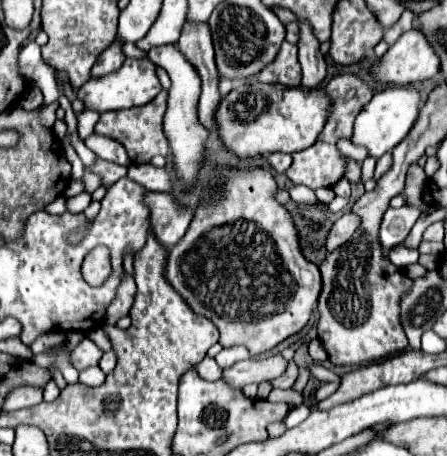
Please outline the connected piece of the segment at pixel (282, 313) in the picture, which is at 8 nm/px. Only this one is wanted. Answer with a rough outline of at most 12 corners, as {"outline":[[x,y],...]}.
{"outline":[[264,168],[224,172],[166,256],[224,348],[264,354],[322,290]]}

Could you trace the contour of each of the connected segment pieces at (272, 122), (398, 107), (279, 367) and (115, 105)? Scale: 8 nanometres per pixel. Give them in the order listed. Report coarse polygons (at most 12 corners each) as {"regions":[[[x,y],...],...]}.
{"regions":[[[240,84],[216,134],[238,158],[316,142],[324,88]],[[384,88],[356,116],[350,142],[368,156],[406,138],[420,96]],[[282,354],[236,362],[222,378],[234,388],[280,378],[288,368]],[[150,60],[118,72],[78,90],[86,110],[144,106],[162,86]]]}

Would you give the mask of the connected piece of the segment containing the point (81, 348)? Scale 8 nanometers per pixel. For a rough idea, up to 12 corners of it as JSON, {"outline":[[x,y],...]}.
{"outline":[[82,338],[72,350],[76,370],[96,366],[102,350],[90,340]]}

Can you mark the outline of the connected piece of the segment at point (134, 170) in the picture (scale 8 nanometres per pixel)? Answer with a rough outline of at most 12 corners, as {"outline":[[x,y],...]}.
{"outline":[[130,166],[130,180],[146,190],[168,192],[172,182],[164,168]]}

